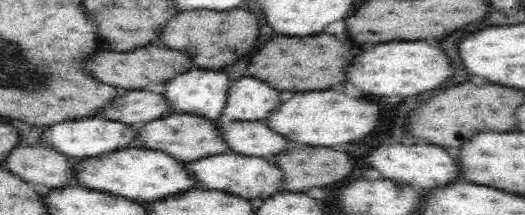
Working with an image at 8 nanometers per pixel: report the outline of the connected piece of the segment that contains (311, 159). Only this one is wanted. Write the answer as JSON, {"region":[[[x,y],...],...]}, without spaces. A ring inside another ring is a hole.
{"region":[[[288,142],[278,155],[271,159],[282,172],[282,192],[305,192],[312,187],[322,187],[338,181],[342,182],[354,169],[354,160],[342,151],[332,151],[328,147],[294,147],[293,142]]]}

